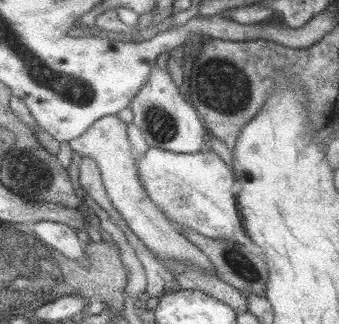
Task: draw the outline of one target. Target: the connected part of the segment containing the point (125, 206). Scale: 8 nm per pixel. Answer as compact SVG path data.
M109 114L99 118L89 126L79 137L69 142L71 150L81 156L91 158L100 169L103 185L105 186L108 198L112 201L114 208L127 222L128 227L140 239L150 252L162 263L168 260L194 264L210 274L217 275L214 265L210 263L206 254L198 247L192 245L184 235L175 230L175 225L157 207L157 204L149 198L144 183L140 180L140 173L137 167L136 154L131 148L131 142L126 132L127 124L117 114Z

